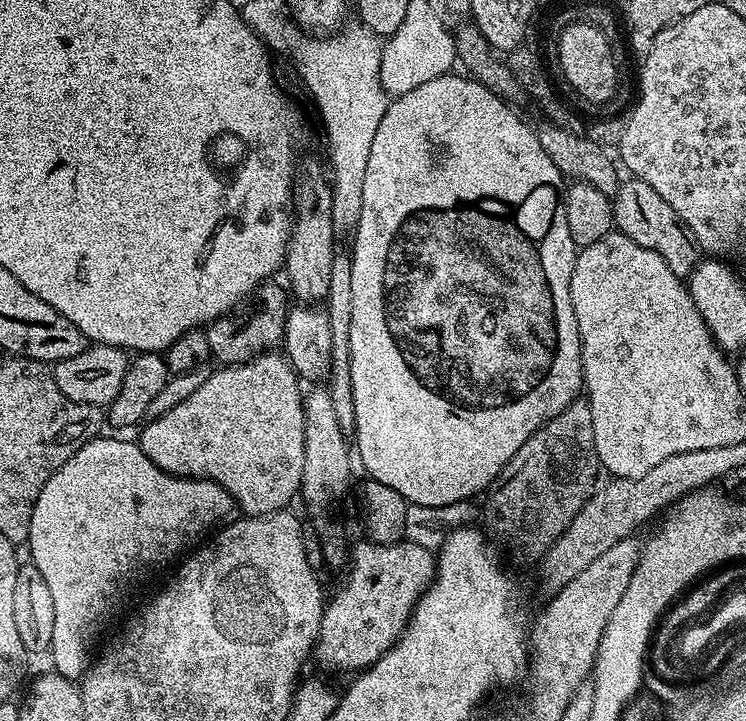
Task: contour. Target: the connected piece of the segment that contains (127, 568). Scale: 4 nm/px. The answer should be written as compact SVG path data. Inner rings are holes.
M97 438L86 446L82 446L82 450L73 454L52 475L50 482L46 482L46 486L42 486L42 494L38 494L38 502L34 506L34 518L30 518L30 534L26 541L26 548L32 551L30 562L38 568L42 577L46 578L47 589L50 590L51 600L54 601L54 636L50 649L51 667L58 675L65 676L66 679L73 682L79 681L88 671L90 667L88 651L91 650L92 643L99 638L100 631L103 630L104 623L107 622L108 615L111 614L112 607L116 604L116 595L119 594L120 587L131 576L136 576L139 572L146 571L147 568L156 568L159 564L168 564L171 560L177 559L176 561L179 561L189 550L195 549L201 542L207 541L217 530L224 528L227 524L233 524L242 516L240 503L222 486L218 486L209 480L194 480L190 476L171 476L169 472L164 472L158 466L154 466L154 462L150 462L150 458L146 458L146 454L140 449L139 443L132 441L131 444L128 440L104 439Z

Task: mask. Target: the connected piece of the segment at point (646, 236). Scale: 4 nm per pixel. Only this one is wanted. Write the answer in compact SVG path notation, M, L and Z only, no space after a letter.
M628 178L621 183L612 200L613 218L615 227L623 236L638 242L646 250L654 250L670 266L675 276L687 278L691 276L698 263L698 245L692 239L692 233L685 228L684 223L678 218L670 205L663 200L662 194L658 194L646 182L635 178Z

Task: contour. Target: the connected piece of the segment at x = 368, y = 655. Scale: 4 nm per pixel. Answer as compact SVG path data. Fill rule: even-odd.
M405 539L399 544L392 545L363 543L353 552L351 549L350 563L347 565L348 577L333 596L331 593L330 599L324 606L320 637L316 639L314 649L314 660L324 668L341 668L344 672L353 671L352 673L371 668L372 664L378 662L378 658L385 656L392 649L393 644L404 635L404 629L408 627L408 619L416 609L416 603L436 578L436 556L431 548L418 546Z

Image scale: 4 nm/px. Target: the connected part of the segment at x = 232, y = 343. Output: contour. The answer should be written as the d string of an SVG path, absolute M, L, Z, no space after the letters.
M275 279L265 280L263 284L259 284L252 291L252 295L240 307L233 308L231 312L227 312L224 316L219 316L217 320L207 325L206 331L212 356L215 359L220 359L219 363L221 365L245 364L247 360L252 360L255 356L262 355L263 352L270 352L281 347L284 338L284 326L290 307L290 298L285 292L285 289L283 287L280 289L276 283L277 281Z

